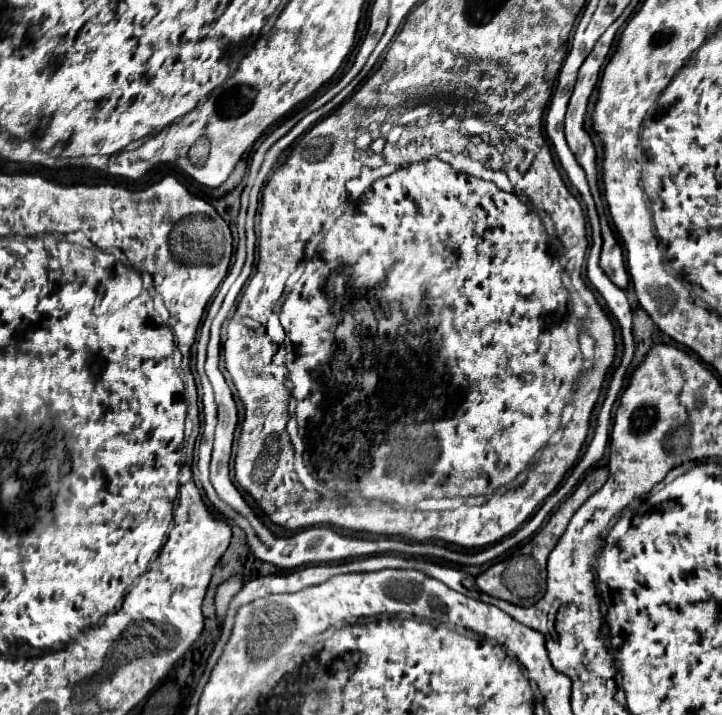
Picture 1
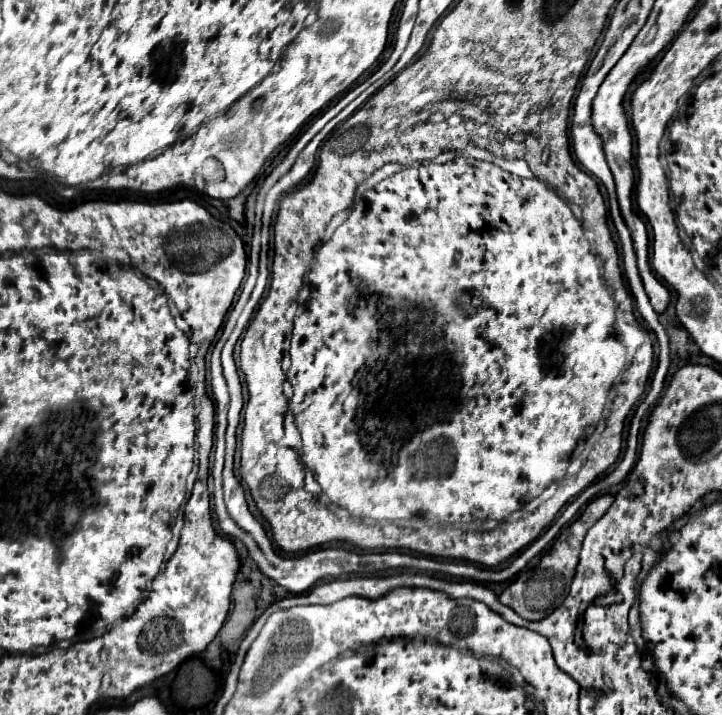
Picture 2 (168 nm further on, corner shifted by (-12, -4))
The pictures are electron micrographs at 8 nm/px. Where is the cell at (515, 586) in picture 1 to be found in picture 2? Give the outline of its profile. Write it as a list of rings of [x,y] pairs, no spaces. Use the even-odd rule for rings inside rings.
[[[604,495],[604,497],[598,497],[592,503],[588,503],[588,507],[582,511],[582,515],[574,523],[570,523],[566,529],[560,531],[558,539],[554,541],[552,549],[542,557],[540,565],[536,569],[520,573],[518,579],[512,581],[504,589],[504,593],[500,595],[500,603],[508,605],[522,619],[528,619],[528,621],[540,621],[546,615],[550,615],[554,609],[558,609],[570,593],[570,581],[572,581],[574,569],[578,565],[578,555],[580,555],[580,549],[582,549],[582,541],[584,541],[588,529],[608,511],[612,501],[614,501],[612,495]],[[524,593],[526,593],[526,599],[524,599]]]

